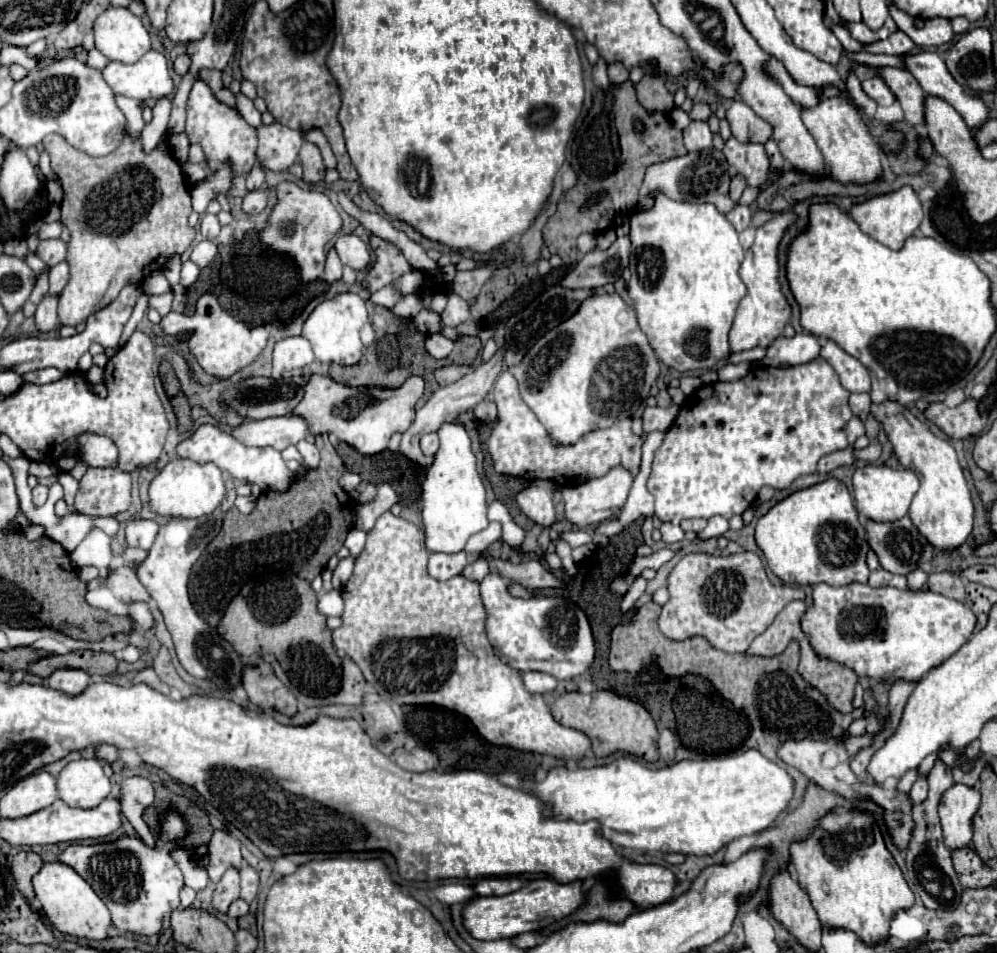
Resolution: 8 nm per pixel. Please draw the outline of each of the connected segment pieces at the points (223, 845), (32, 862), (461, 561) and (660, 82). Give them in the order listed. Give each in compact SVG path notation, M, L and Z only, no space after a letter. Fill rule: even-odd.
M216 830L212 834L212 840L208 844L210 848L210 866L208 866L208 876L216 884L222 874L228 868L240 868L242 866L242 854L240 854L240 842L222 830Z
M18 852L10 860L10 870L16 880L16 886L20 888L22 896L26 900L34 900L34 890L32 890L32 876L40 872L42 868L42 858L36 852Z
M458 552L458 554L430 554L428 574L436 580L448 580L452 576L458 576L466 564L468 564L468 556L464 552Z
M650 74L636 84L636 96L648 112L668 114L674 108L674 96L668 92L664 78L656 74Z

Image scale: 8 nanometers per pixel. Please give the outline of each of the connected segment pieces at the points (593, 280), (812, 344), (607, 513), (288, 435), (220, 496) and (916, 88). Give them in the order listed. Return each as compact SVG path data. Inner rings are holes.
M620 236L608 250L588 252L574 270L562 280L564 288L600 288L612 284L622 276L622 270L630 262L630 240Z
M796 334L794 338L778 338L768 348L768 354L760 364L764 366L794 366L808 364L820 356L820 340L812 334Z
M616 466L602 478L594 478L594 480L588 480L582 484L563 486L561 493L565 504L566 520L576 526L588 526L614 518L620 512L622 504L626 502L628 492L632 488L632 482L634 482L634 474L628 472L626 468Z
M292 414L268 420L244 420L232 430L232 438L240 440L244 446L272 446L280 452L290 444L298 444L306 436L306 422Z
M172 460L168 462L150 482L150 510L160 516L178 516L178 518L200 518L216 510L224 500L226 488L222 482L222 472L216 464L196 464L192 460Z
M880 68L880 76L886 80L890 90L896 94L898 102L904 108L904 118L908 124L918 126L924 124L924 100L926 92L918 84L918 80L908 72L900 68Z

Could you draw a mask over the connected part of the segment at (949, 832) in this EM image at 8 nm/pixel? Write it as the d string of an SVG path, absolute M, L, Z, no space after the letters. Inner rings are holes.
M964 784L950 786L940 800L940 824L944 846L954 852L972 846L972 818L980 808L980 792Z

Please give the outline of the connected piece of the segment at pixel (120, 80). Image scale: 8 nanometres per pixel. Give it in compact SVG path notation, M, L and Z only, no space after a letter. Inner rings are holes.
M150 50L134 64L110 62L104 70L108 86L122 96L136 100L158 100L174 92L172 70L164 54Z

